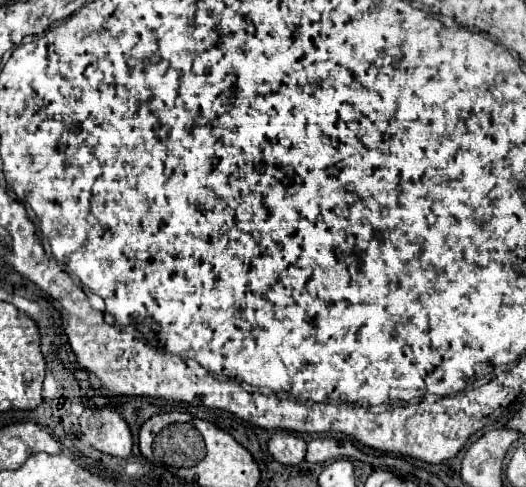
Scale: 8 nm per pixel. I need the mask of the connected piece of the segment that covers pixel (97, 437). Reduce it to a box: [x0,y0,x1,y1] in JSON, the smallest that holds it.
[79,410,133,458]

